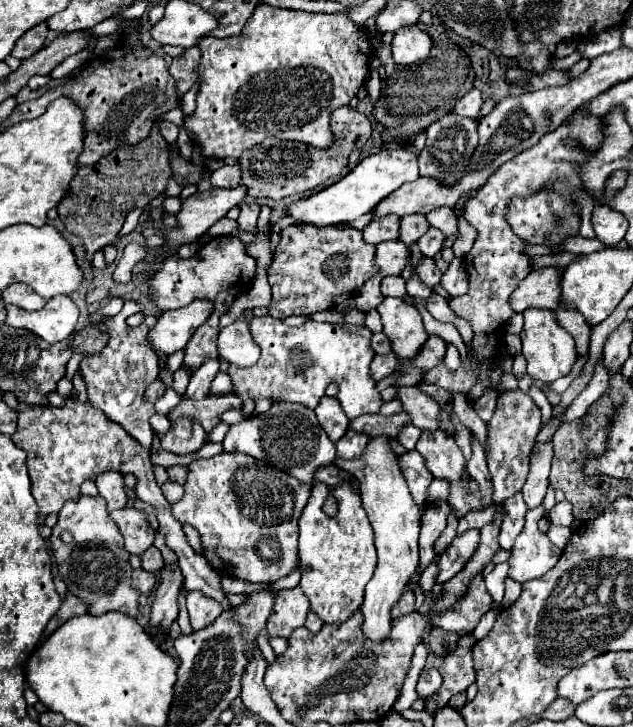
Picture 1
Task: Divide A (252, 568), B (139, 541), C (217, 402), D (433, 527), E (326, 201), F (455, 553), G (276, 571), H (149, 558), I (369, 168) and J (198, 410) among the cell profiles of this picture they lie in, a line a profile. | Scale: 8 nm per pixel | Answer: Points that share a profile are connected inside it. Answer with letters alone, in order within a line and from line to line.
A G
B
C J
D
E I
F
H

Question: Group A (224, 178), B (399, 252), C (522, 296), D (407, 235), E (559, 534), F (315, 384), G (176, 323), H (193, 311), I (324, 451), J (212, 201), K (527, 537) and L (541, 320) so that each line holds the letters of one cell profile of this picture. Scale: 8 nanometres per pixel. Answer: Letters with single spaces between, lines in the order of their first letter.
A
B
C
D
E
F
G H
I
J
K
L

